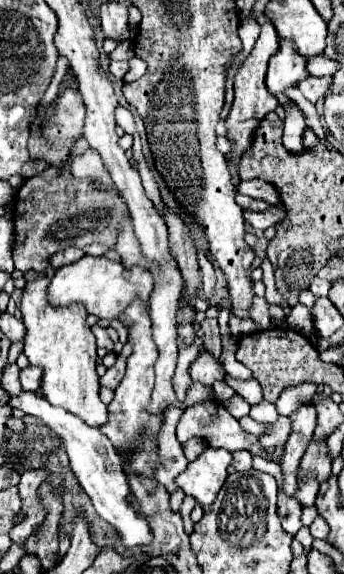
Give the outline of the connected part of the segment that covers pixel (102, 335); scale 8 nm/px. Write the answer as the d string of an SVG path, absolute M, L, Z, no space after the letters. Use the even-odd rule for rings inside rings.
M92 325L92 333L94 333L94 337L96 337L98 347L104 347L104 349L112 351L112 339L108 337L108 331L106 331L106 329L102 329L100 325Z

